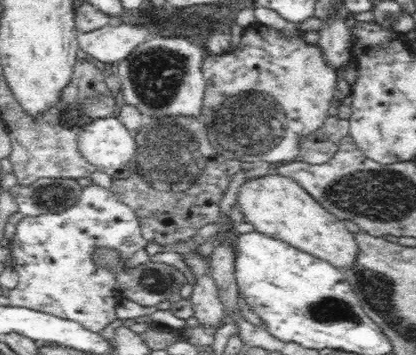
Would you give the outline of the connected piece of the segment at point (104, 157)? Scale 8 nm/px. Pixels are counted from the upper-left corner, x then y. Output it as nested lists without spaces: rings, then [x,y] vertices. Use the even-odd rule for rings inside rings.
[[[101,117],[86,124],[78,133],[78,150],[98,172],[106,173],[112,179],[120,179],[132,164],[137,149],[135,134],[126,130],[126,126],[117,117]]]

